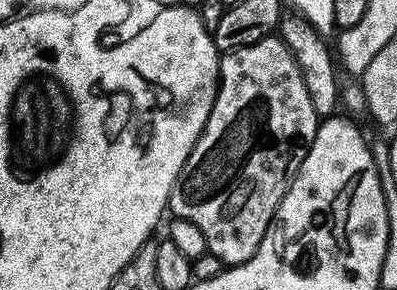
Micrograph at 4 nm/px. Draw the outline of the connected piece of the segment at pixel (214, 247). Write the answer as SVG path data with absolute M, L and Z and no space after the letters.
M281 37L261 38L256 40L256 44L248 44L244 48L225 51L218 63L218 94L214 97L212 112L204 124L202 134L192 148L188 160L184 160L184 168L180 172L180 176L174 181L174 187L170 193L170 201L168 203L169 213L174 218L192 220L192 224L196 224L196 228L200 228L200 232L204 232L207 251L220 256L223 264L226 266L244 264L253 256L256 248L260 248L260 240L264 240L264 232L268 232L274 213L278 211L279 204L284 200L284 196L304 160L304 156L308 156L308 148L316 136L319 121L320 116L316 112L316 108L312 108L312 96L308 96L308 88L304 88L304 76L296 64L292 52L283 44Z

